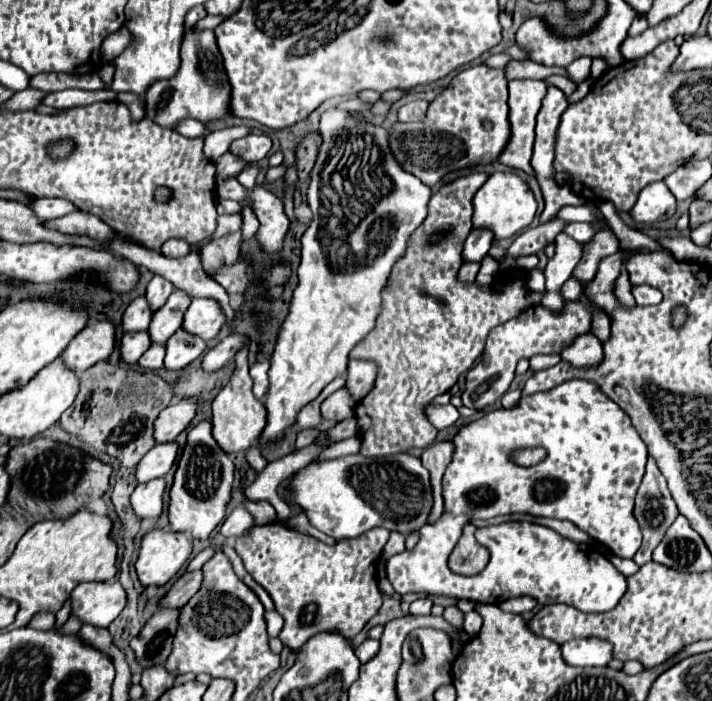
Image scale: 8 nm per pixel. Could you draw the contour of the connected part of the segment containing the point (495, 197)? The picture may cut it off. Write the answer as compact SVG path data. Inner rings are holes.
M494 173L488 181L476 191L474 195L474 215L472 215L472 229L488 229L494 233L494 239L508 239L518 231L526 229L534 215L536 215L536 199L530 187L512 173Z

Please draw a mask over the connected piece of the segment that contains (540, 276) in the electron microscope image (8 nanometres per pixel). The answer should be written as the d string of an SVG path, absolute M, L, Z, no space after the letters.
M534 268L529 271L527 286L530 291L542 292L545 288L545 276L542 271Z

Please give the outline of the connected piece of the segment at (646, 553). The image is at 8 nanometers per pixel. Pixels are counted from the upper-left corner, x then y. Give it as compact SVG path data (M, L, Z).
M648 459L644 481L636 495L636 507L634 517L644 533L642 547L634 555L634 561L638 565L644 565L652 561L652 551L656 549L658 541L664 539L668 527L678 517L678 509L670 497L670 491L666 487L666 479L658 471L654 459Z

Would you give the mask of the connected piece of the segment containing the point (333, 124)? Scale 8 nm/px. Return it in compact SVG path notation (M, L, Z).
M326 111L322 113L322 119L320 119L320 135L322 135L322 145L320 145L320 153L318 153L318 161L312 169L312 183L308 187L308 205L312 209L312 223L310 227L306 229L306 233L302 235L302 263L298 267L298 287L294 291L294 297L292 297L292 305L290 305L290 313L286 317L286 321L282 323L282 329L280 329L280 335L278 335L278 341L276 341L276 349L272 353L272 367L268 371L268 379L270 379L270 385L268 385L268 391L264 395L264 407L268 411L268 423L260 435L260 443L268 445L268 443L280 443L284 439L284 431L296 423L296 415L298 411L310 403L314 397L318 397L318 393L336 377L344 375L346 373L346 367L348 367L348 353L374 329L374 319L376 315L380 313L380 291L382 287L388 283L388 275L390 275L390 269L394 265L394 261L398 257L402 257L404 249L406 249L406 241L408 241L408 235L424 221L426 217L426 207L428 207L428 201L430 201L430 189L414 175L406 173L400 169L400 165L394 161L392 153L390 153L390 147L386 143L386 129L382 127L374 127L370 123L360 123L356 119L352 119L346 111Z

